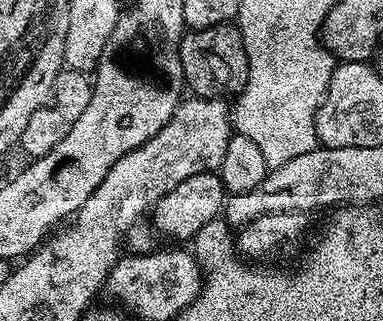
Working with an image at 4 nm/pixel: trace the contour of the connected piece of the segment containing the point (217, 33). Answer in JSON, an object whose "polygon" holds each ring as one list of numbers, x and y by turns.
{"polygon":[[233,23,208,25,208,29,187,30,178,43,178,56,182,66,182,78,185,86,190,87,195,96,203,99,220,99,237,96,244,89,248,77,248,57,244,53,244,41,240,29]]}

